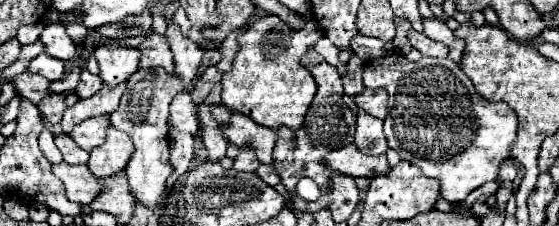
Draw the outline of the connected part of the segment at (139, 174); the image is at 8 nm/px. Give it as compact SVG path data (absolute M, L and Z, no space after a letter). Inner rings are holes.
M137 70L135 74L129 76L129 82L127 82L127 90L123 92L123 98L121 98L121 106L111 114L111 122L115 128L119 130L125 130L133 142L135 142L135 154L131 156L125 172L127 172L127 178L129 178L129 184L131 184L131 192L135 198L143 198L143 204L147 208L155 208L157 204L163 204L161 202L163 198L169 196L169 190L165 186L165 180L169 178L171 174L171 166L167 164L169 162L169 142L167 142L167 116L169 116L169 104L173 100L175 94L183 92L183 86L181 86L181 78L177 78L177 72L175 74L165 74L165 70Z

